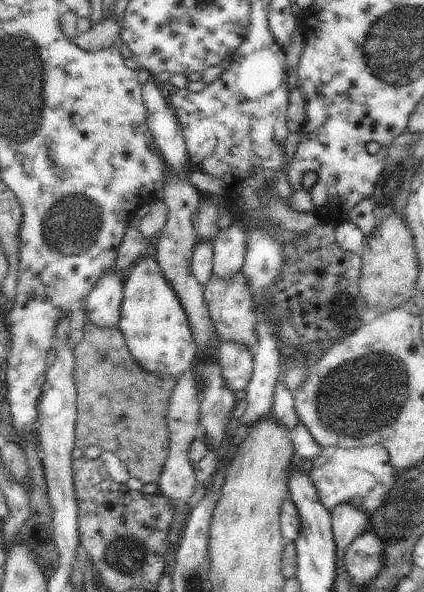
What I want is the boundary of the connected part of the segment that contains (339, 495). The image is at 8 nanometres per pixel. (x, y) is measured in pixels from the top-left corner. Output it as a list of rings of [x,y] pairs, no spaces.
[[[383,444],[371,447],[326,447],[312,468],[313,481],[317,484],[323,504],[333,513],[342,504],[353,504],[362,508],[373,518],[385,506],[388,494],[395,486],[393,465],[387,448]]]

